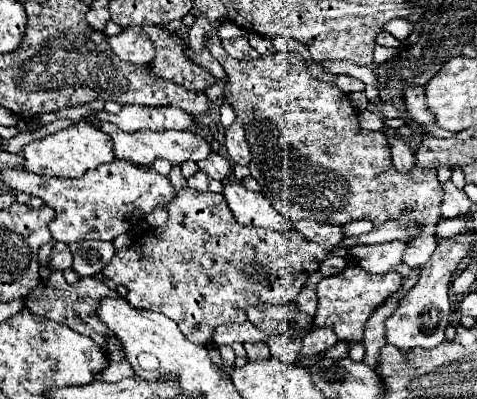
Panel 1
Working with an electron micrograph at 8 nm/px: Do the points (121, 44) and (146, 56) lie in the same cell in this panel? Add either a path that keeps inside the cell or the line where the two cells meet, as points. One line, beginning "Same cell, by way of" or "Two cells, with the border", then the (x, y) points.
Same cell, by way of (139, 52)

